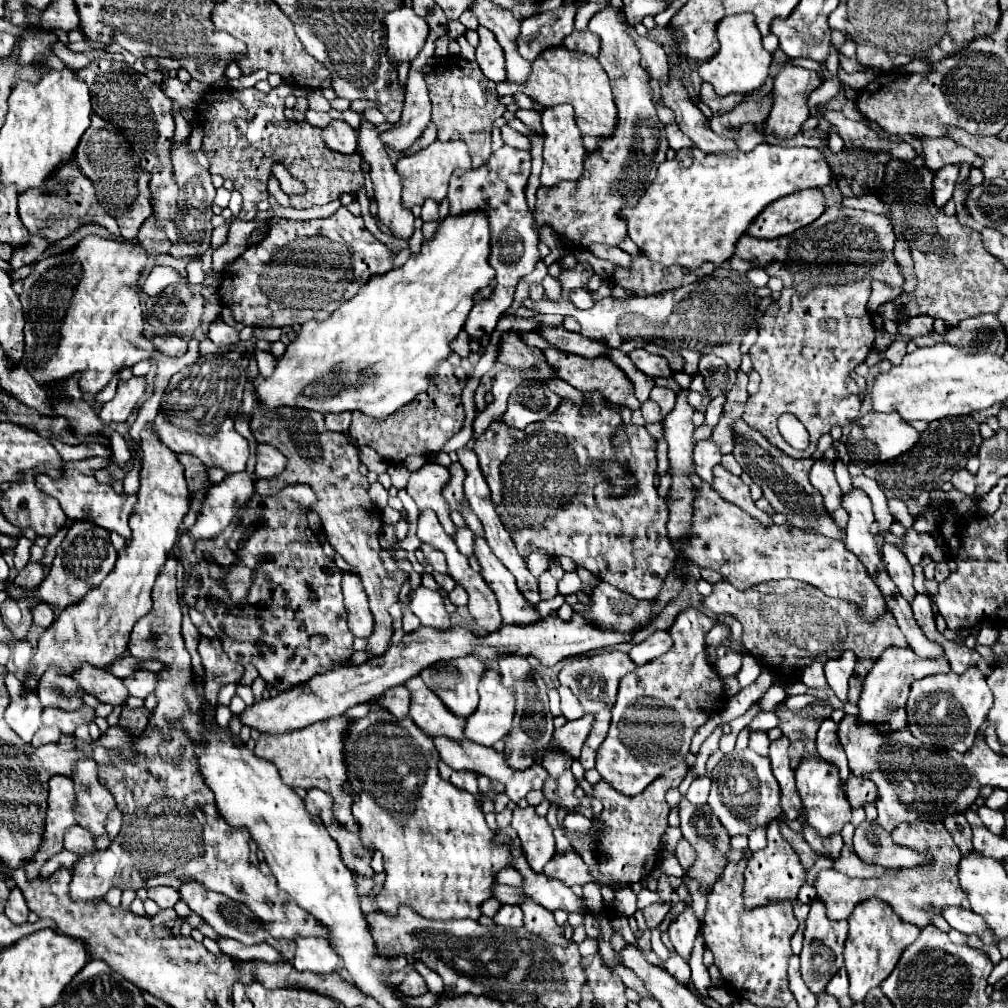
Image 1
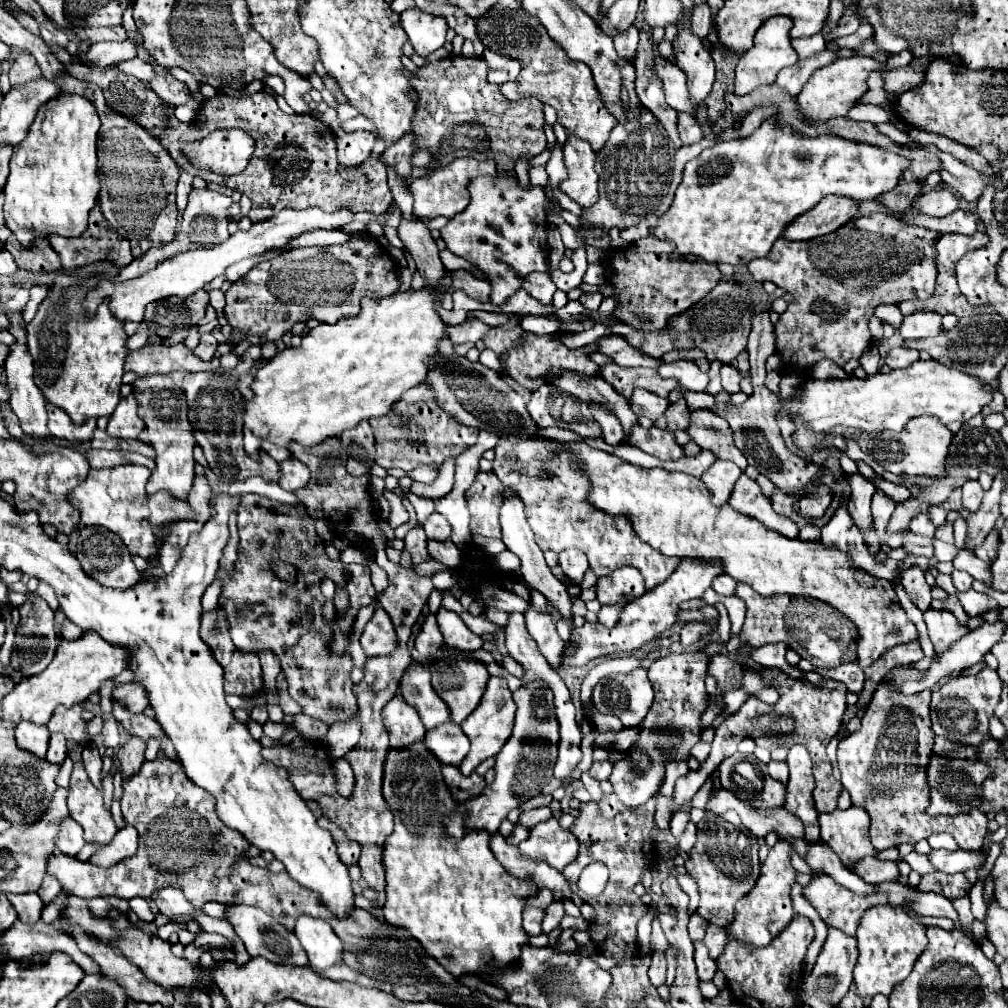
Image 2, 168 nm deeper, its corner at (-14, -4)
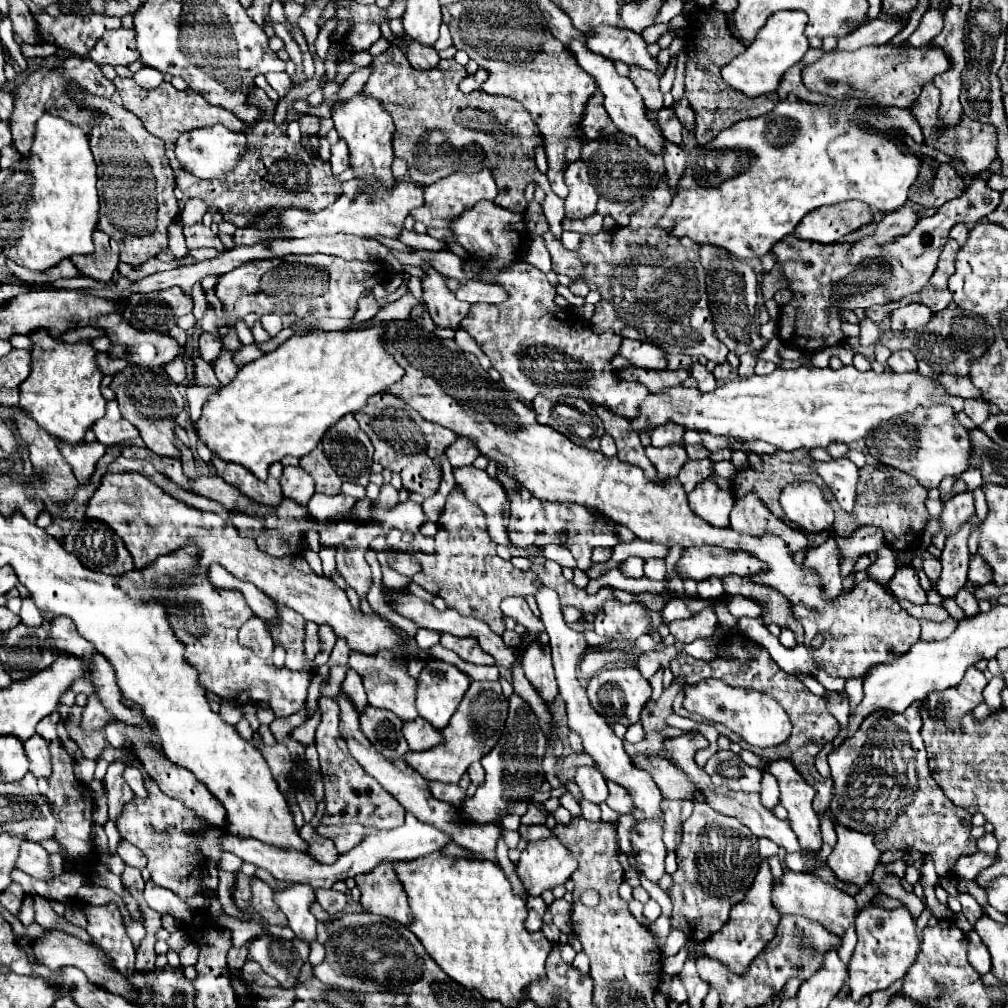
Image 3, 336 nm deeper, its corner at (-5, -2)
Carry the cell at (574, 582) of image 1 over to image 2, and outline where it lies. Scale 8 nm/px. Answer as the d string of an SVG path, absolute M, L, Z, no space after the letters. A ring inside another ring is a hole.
M623 565L611 575L597 581L597 599L601 605L617 603L621 597L639 597L645 595L645 579L637 567Z

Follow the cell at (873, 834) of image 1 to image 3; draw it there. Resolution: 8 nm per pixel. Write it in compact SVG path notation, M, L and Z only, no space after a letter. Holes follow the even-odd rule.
M978 851L978 853L972 853L972 855L962 855L954 863L952 871L960 879L976 879L982 869L986 869L994 863L994 859L996 859L996 853L980 853Z

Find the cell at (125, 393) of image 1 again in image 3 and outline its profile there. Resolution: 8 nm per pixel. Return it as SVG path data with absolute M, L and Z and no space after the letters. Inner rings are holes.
M116 399L108 401L106 415L100 421L96 421L92 429L96 433L96 439L104 445L124 445L138 437L138 429L134 429L134 425L130 425L130 421L122 417Z

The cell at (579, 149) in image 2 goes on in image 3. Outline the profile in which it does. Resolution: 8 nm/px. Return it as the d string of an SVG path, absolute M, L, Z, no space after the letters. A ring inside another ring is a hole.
M572 161L564 169L564 179L568 185L568 197L564 199L568 219L584 219L596 211L598 195L590 183L588 167L584 161Z

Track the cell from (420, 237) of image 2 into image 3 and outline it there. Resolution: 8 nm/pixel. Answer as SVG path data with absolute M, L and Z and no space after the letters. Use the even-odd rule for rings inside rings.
M424 263L422 269L426 277L422 279L422 299L432 321L438 327L458 329L460 321L468 315L470 303L458 301L454 293L444 285L444 275L440 275L430 263Z

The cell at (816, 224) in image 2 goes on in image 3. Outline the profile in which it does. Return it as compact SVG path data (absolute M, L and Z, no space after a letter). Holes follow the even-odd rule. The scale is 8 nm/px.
M842 201L838 205L824 205L806 213L802 225L794 229L794 235L818 243L838 243L842 237L872 221L872 211L862 201Z

